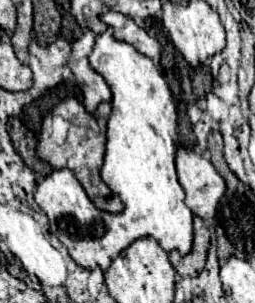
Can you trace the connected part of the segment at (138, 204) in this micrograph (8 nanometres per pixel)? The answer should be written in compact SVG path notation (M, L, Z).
M112 28L96 38L90 66L104 76L112 90L102 180L122 198L124 210L112 214L96 208L72 170L52 170L44 176L34 194L34 200L50 220L50 232L66 244L74 262L86 270L94 270L96 266L106 270L118 252L146 236L158 240L166 252L190 252L194 234L192 210L184 204L184 190L176 176L174 156L178 148L178 122L176 106L164 76L156 64L134 46L112 38Z

